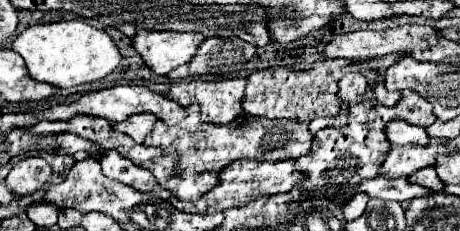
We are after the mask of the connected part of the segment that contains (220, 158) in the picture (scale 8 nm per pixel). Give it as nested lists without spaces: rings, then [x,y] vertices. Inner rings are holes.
[[[198,104],[190,105],[187,111],[189,115],[177,125],[167,125],[163,121],[155,125],[153,133],[149,133],[143,145],[159,147],[163,149],[163,155],[153,161],[137,163],[137,167],[153,171],[159,185],[163,185],[163,189],[187,201],[195,201],[195,197],[207,193],[207,189],[215,185],[219,169],[223,169],[223,165],[229,165],[235,159],[257,159],[257,161],[275,163],[285,159],[297,159],[301,155],[311,153],[313,149],[315,135],[309,131],[309,121],[239,115],[235,121],[227,125],[213,125],[200,120]],[[175,169],[179,171],[179,175],[173,175]]]

